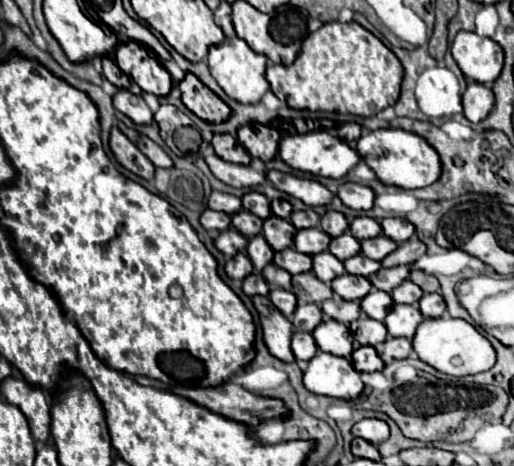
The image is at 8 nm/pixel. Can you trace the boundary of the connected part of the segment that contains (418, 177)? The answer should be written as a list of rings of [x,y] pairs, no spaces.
[[[375,130],[363,132],[355,146],[361,160],[377,174],[377,178],[385,186],[399,186],[399,188],[425,188],[433,184],[441,174],[441,162],[437,152],[417,134],[405,130]]]

